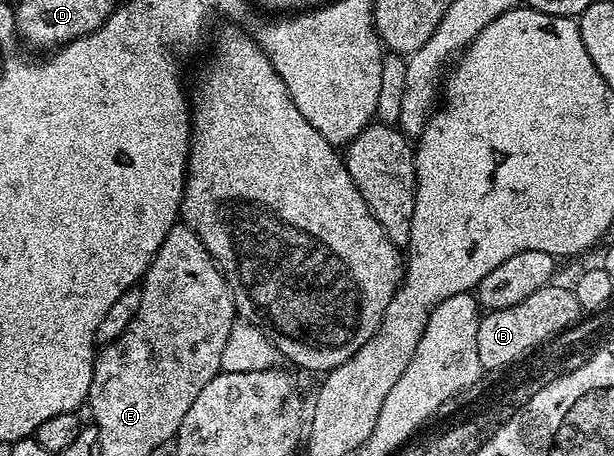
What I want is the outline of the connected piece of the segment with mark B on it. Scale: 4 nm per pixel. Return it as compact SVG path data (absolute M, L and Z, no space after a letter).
M550 283L539 287L535 295L527 295L523 303L515 303L515 307L488 310L482 316L477 332L479 343L479 363L482 370L505 369L516 366L518 353L524 352L528 345L536 344L541 337L556 332L561 325L572 328L582 320L583 311L579 307L579 299L575 299L572 288L568 284Z

